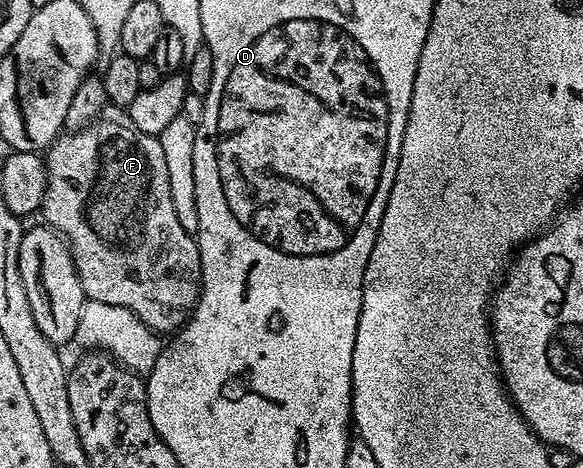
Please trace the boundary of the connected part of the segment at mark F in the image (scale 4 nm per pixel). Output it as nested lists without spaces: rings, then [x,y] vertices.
[[[109,103],[87,127],[65,132],[48,146],[46,168],[48,182],[42,206],[43,220],[67,241],[84,288],[85,298],[88,301],[110,303],[114,307],[126,307],[126,311],[134,311],[134,315],[138,315],[138,319],[142,319],[142,323],[146,323],[146,327],[150,327],[155,333],[175,334],[180,326],[192,316],[192,310],[196,308],[196,300],[200,297],[200,252],[196,246],[195,236],[188,233],[186,227],[182,227],[178,214],[174,212],[174,199],[170,196],[170,175],[166,171],[166,155],[162,155],[162,143],[159,136],[143,134],[131,122],[127,108]]]

